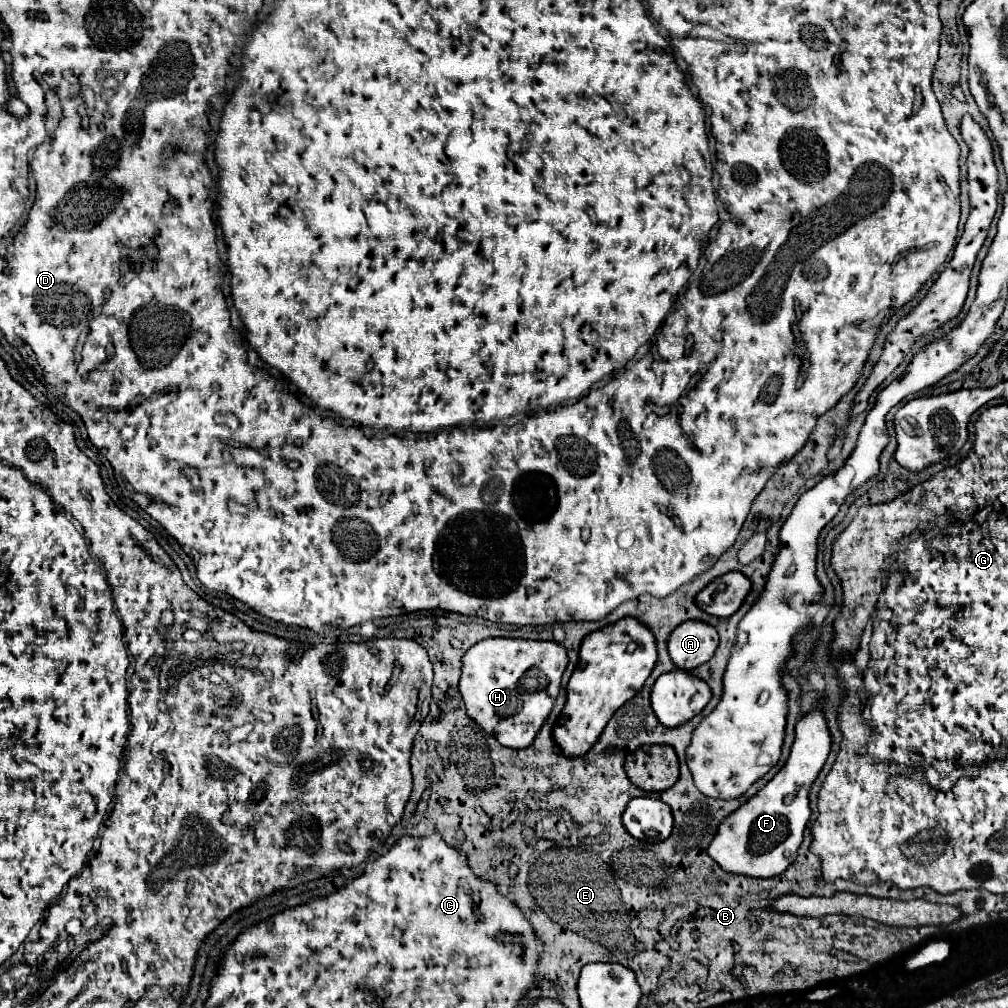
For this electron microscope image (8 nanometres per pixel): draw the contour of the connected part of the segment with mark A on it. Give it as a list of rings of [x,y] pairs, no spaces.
[[[699,620],[679,624],[667,638],[667,652],[679,670],[693,670],[711,660],[719,644],[717,630]]]

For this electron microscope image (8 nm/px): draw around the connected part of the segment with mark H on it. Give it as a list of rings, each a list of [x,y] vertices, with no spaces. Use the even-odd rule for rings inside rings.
[[[485,638],[471,646],[461,662],[459,694],[463,696],[467,716],[495,736],[501,746],[531,746],[559,694],[561,676],[567,668],[565,648],[547,640]]]

